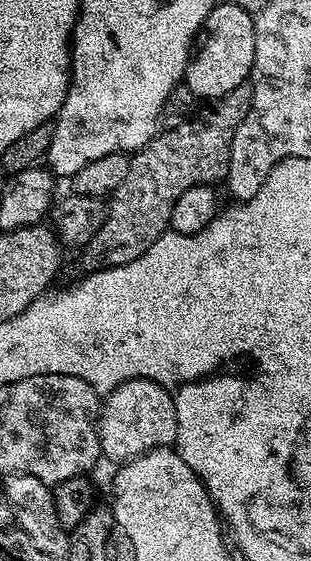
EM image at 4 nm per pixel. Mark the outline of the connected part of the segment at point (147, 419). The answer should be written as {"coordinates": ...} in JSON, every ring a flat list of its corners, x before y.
{"coordinates":[[138,376,106,393,99,410,99,450,104,461,126,464,154,448,174,445,177,438,177,410,171,392,162,384]]}

